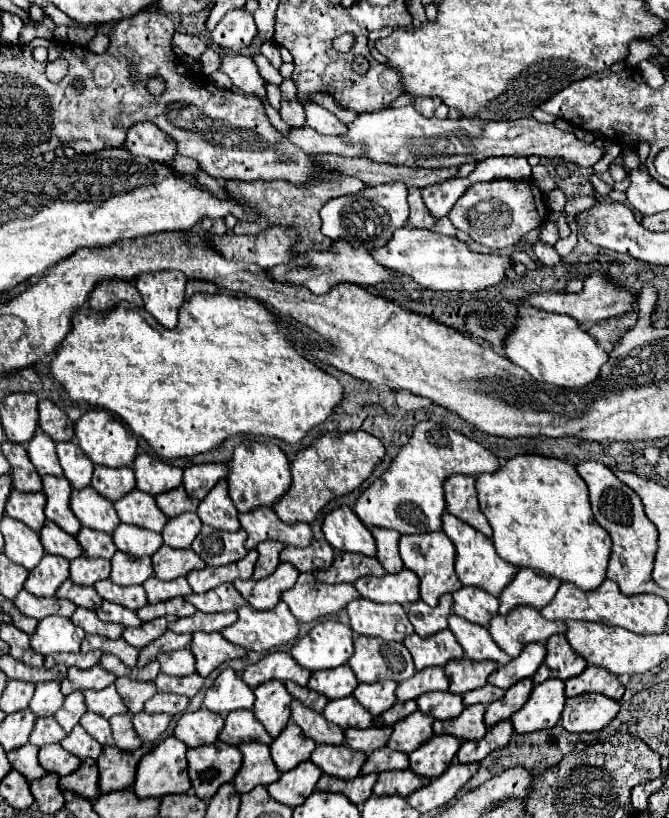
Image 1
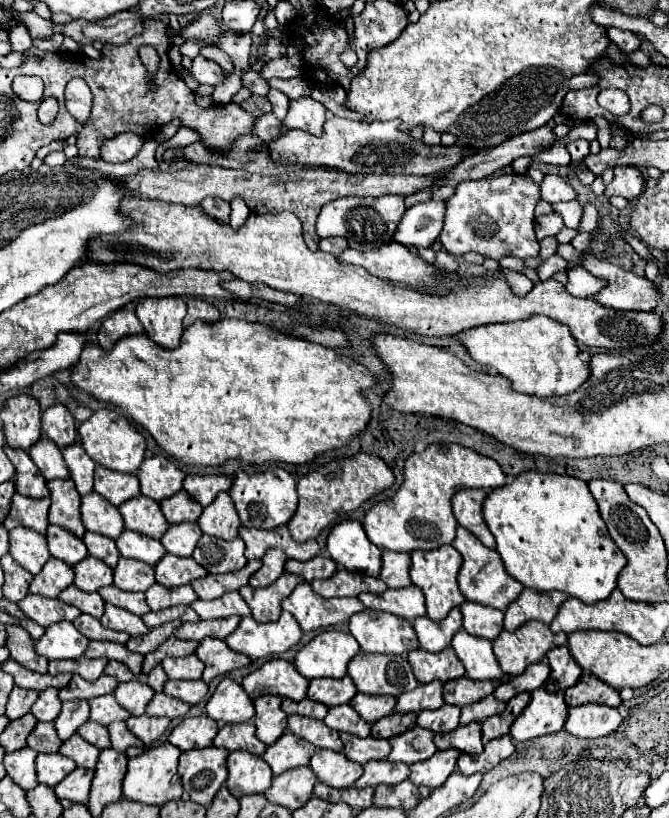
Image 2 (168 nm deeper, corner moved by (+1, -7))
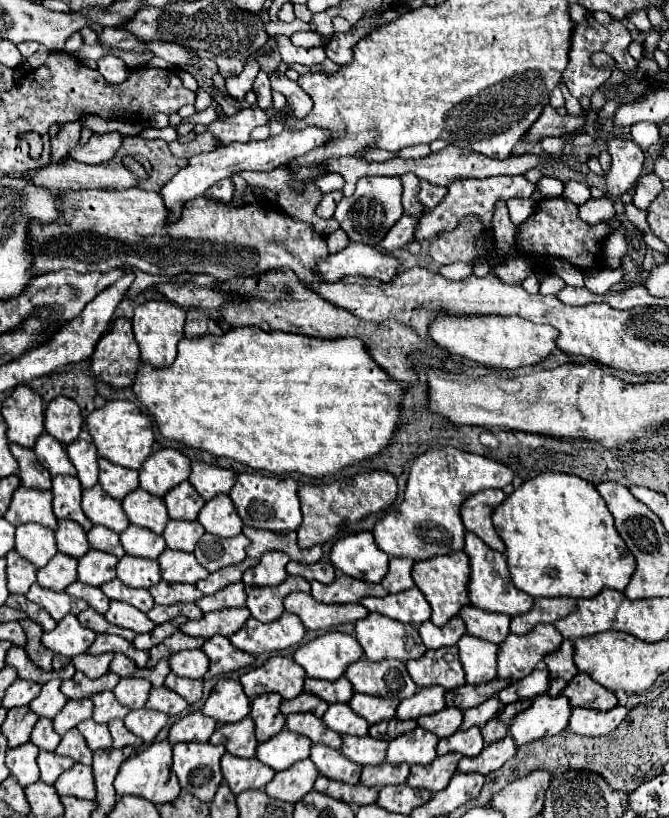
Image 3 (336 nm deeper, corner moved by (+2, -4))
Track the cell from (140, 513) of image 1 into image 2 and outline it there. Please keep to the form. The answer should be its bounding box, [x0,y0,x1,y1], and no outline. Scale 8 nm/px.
[119,494,169,540]

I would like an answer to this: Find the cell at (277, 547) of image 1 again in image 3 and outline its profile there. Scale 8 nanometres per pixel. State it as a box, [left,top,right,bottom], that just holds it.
[242,551,290,587]

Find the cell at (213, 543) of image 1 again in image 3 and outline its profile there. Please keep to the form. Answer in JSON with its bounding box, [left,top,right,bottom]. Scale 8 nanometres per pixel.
[194,533,250,573]

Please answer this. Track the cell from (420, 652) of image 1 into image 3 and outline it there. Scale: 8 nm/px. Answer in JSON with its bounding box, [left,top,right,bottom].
[406,647,466,689]

